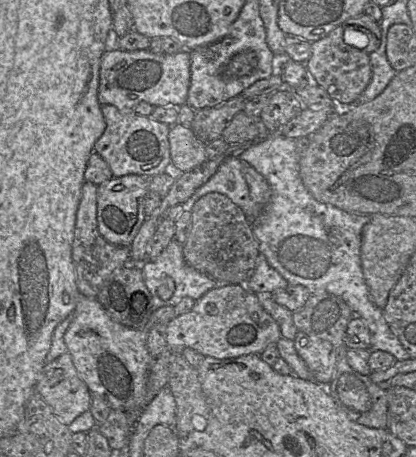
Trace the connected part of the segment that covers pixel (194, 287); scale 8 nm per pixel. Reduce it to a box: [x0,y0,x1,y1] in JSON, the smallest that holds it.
[142,239,228,312]

